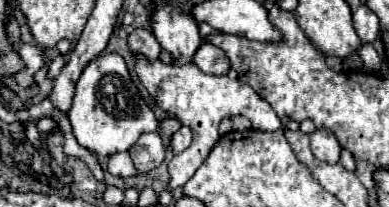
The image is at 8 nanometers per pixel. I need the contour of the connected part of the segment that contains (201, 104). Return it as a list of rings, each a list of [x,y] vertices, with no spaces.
[[[135,53],[135,73],[141,79],[141,85],[149,91],[151,99],[157,103],[159,109],[167,111],[169,115],[175,115],[183,125],[191,127],[193,131],[193,143],[180,154],[175,155],[169,163],[185,163],[185,165],[175,165],[173,171],[169,171],[171,181],[167,185],[169,191],[183,187],[193,173],[201,167],[201,163],[207,159],[215,143],[219,141],[219,121],[223,117],[233,117],[233,115],[245,115],[253,129],[261,131],[277,131],[283,127],[281,119],[277,113],[271,109],[271,105],[261,99],[253,87],[241,79],[229,79],[227,75],[207,75],[195,63],[163,63],[163,61],[149,61],[145,55]]]

